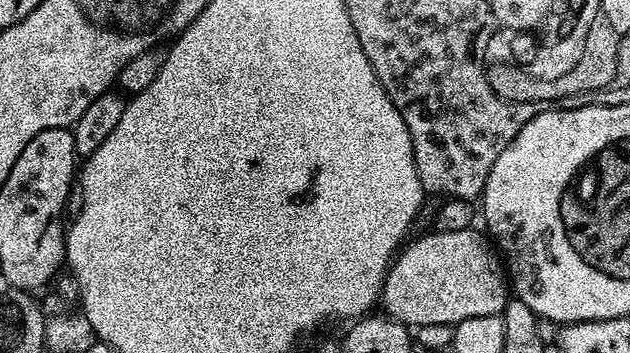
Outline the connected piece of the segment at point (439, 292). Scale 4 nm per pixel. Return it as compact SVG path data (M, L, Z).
M468 228L461 232L435 230L430 233L424 238L417 239L416 242L408 241L398 251L383 282L382 313L408 328L433 324L454 326L461 320L469 320L469 316L502 315L509 301L509 278L505 273L504 263L493 249L492 243L482 233L479 235L475 228Z

